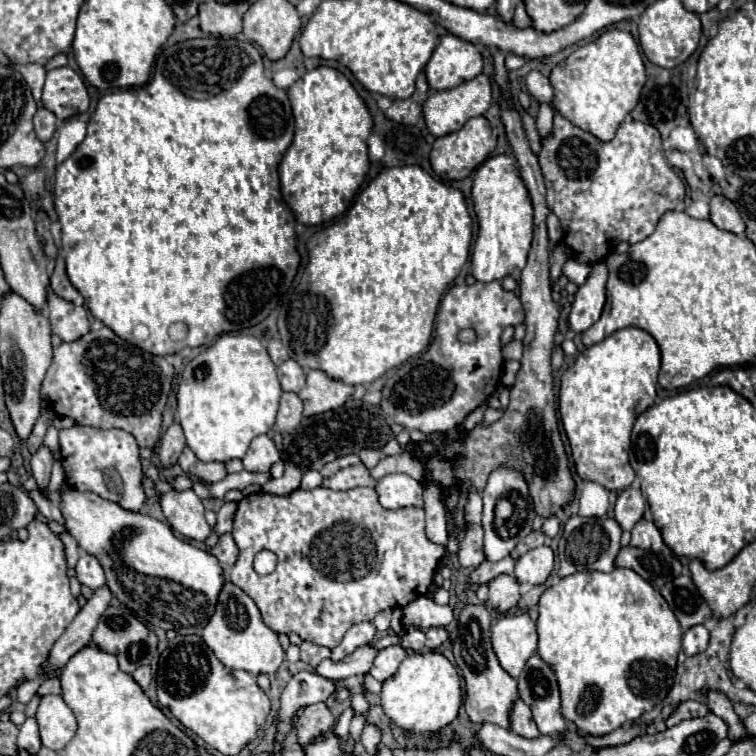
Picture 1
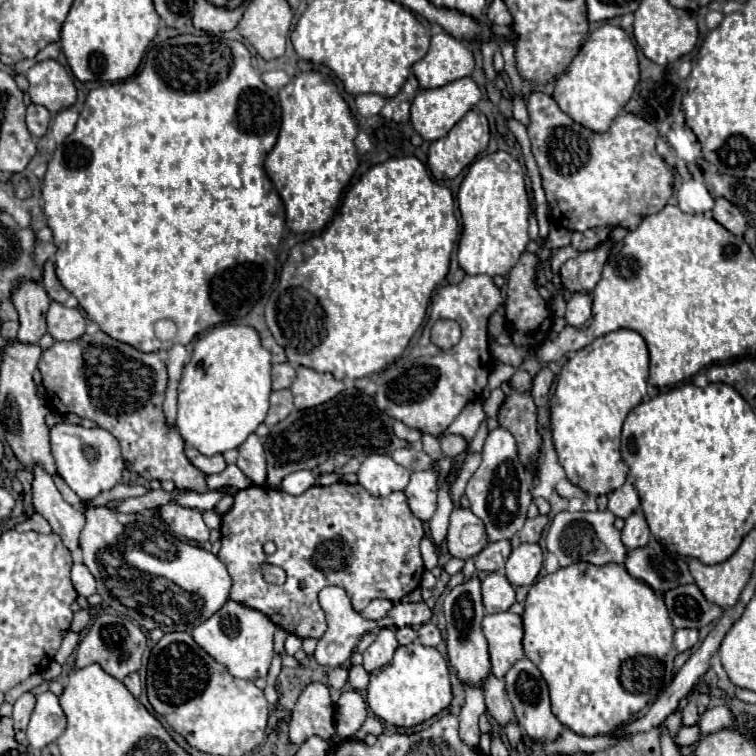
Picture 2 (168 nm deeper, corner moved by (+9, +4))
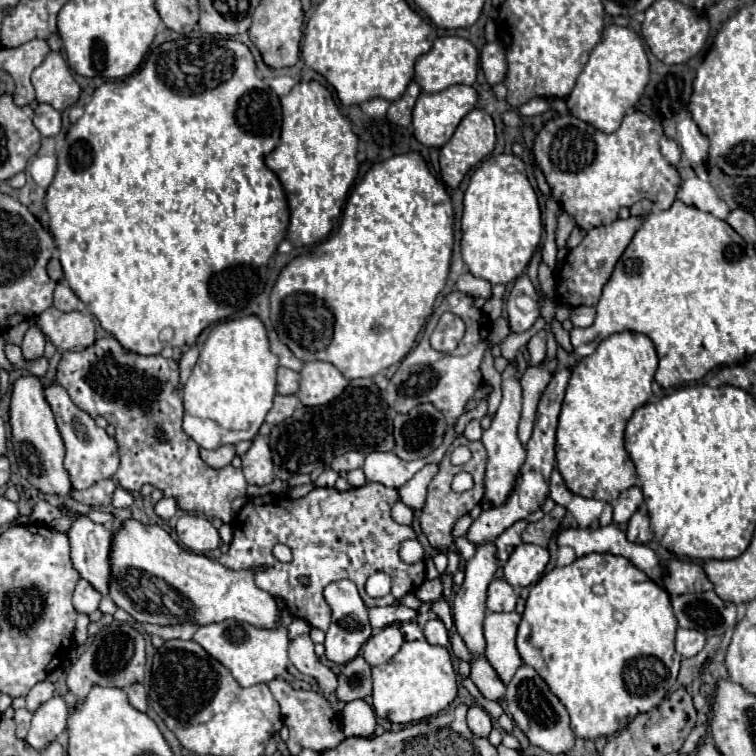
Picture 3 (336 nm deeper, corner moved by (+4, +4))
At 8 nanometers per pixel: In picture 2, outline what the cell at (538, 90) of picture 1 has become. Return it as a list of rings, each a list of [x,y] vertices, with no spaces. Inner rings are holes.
[[[533,92],[527,110],[531,118],[531,124],[527,128],[531,150],[541,170],[551,220],[557,226],[563,226],[571,232],[583,232],[595,226],[625,226],[633,230],[645,216],[661,212],[661,208],[673,196],[673,172],[667,168],[665,160],[655,154],[657,128],[643,118],[635,114],[619,114],[607,132],[595,134],[561,112],[557,102],[547,94]]]

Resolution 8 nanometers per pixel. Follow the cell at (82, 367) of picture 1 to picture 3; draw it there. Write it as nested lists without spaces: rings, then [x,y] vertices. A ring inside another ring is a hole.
[[[110,334],[104,338],[98,338],[90,348],[82,352],[62,352],[62,358],[58,362],[58,374],[56,384],[60,384],[72,398],[72,402],[88,412],[90,416],[102,416],[106,422],[110,422],[116,428],[116,442],[120,448],[120,468],[114,474],[114,478],[120,482],[122,488],[130,492],[138,492],[142,484],[150,482],[158,490],[164,492],[164,496],[176,496],[178,506],[184,512],[196,512],[204,514],[206,518],[220,518],[224,524],[230,524],[234,520],[234,512],[230,508],[230,502],[234,498],[246,496],[246,480],[242,470],[234,466],[226,466],[220,472],[210,468],[202,462],[198,456],[198,444],[186,436],[182,430],[182,396],[178,392],[178,362],[168,360],[160,354],[156,356],[140,356],[134,352],[128,352],[122,348],[122,344],[112,338]]]

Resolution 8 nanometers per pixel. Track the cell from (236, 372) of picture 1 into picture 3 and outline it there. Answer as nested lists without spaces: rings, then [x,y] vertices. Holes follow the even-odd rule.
[[[246,316],[215,324],[184,386],[184,432],[206,450],[220,448],[222,442],[236,444],[242,440],[252,440],[258,434],[268,410],[272,408],[272,398],[276,394],[276,368],[278,356],[270,352],[266,328],[260,318]]]

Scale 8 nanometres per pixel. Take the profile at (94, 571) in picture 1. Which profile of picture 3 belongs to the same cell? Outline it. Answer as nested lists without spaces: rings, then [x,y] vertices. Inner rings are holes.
[[[78,580],[76,584],[76,590],[74,590],[74,608],[78,612],[84,612],[84,614],[92,614],[94,610],[98,610],[98,604],[102,600],[102,594],[96,590],[96,588],[90,588],[90,582],[88,580]]]

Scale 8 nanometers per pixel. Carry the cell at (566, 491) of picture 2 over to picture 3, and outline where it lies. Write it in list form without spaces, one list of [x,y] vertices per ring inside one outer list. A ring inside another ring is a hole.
[[[554,470],[550,477],[550,498],[552,498],[556,504],[564,504],[564,506],[574,498],[574,494],[566,488],[564,478],[560,476],[558,470]]]

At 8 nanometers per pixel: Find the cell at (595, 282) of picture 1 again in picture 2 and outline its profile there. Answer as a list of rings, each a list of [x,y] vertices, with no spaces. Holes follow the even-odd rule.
[[[573,294],[567,302],[565,320],[569,326],[583,326],[591,318],[591,296],[589,294]]]

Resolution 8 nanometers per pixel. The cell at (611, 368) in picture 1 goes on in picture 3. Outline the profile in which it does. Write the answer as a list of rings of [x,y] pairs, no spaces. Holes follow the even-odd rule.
[[[638,332],[608,336],[594,354],[576,364],[556,432],[556,464],[572,494],[614,502],[620,492],[634,486],[636,470],[624,448],[624,428],[632,412],[650,400],[656,368],[654,344]]]

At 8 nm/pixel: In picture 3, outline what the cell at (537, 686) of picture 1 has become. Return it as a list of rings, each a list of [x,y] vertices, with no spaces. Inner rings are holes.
[[[526,664],[518,668],[506,690],[506,706],[518,728],[528,736],[530,744],[550,752],[564,754],[574,746],[574,732],[570,730],[570,718],[560,700],[550,692],[548,684],[538,676],[538,672]]]

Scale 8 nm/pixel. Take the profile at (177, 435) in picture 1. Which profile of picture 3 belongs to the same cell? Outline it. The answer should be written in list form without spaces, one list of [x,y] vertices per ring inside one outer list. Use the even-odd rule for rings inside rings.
[[[192,346],[192,348],[188,348],[188,350],[184,352],[184,356],[182,356],[182,360],[180,360],[180,390],[184,388],[190,372],[192,372],[192,368],[194,368],[194,364],[196,364],[196,360],[198,360],[198,352],[200,352],[198,346]]]

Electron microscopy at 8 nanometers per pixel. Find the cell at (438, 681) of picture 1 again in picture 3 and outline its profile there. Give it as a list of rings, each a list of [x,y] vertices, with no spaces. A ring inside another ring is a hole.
[[[426,640],[404,642],[400,652],[390,662],[372,668],[372,680],[374,712],[392,724],[412,724],[422,718],[436,716],[458,694],[456,672],[448,650],[442,646],[432,646]]]

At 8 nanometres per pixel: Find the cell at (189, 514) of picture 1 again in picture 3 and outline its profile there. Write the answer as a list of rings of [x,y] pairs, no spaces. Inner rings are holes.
[[[182,514],[176,522],[176,532],[178,532],[178,538],[182,540],[182,544],[198,554],[216,550],[220,544],[218,530],[204,516]]]

